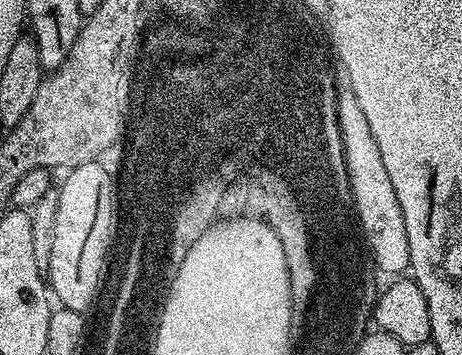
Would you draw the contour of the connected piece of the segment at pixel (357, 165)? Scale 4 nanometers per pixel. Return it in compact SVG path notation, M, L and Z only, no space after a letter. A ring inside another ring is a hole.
M349 87L337 90L337 115L356 217L361 222L362 235L366 238L366 246L370 248L370 256L379 270L382 268L386 273L394 273L390 275L405 274L410 267L410 256L408 231L404 231L404 215L400 211L396 191L392 191L392 179L388 179L384 159L380 159L380 147L376 147L372 127L368 127L368 119L364 119L364 111L360 103L356 103L356 95Z

